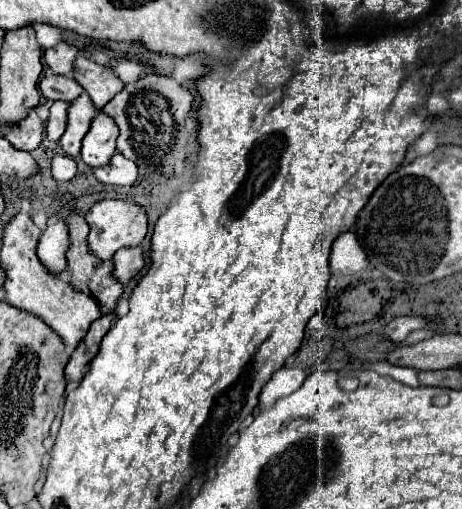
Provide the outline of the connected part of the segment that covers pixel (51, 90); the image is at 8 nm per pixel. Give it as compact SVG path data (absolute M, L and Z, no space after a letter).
M45 75L39 83L39 89L47 99L61 99L67 103L71 103L73 99L77 99L77 95L83 93L83 87L79 87L75 79L61 75Z

